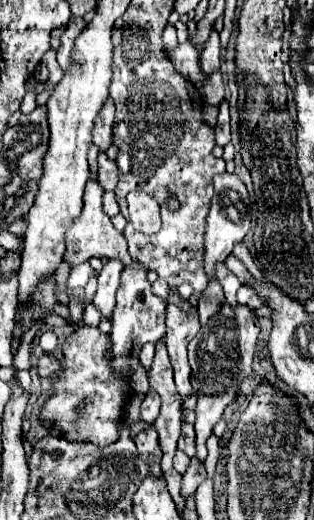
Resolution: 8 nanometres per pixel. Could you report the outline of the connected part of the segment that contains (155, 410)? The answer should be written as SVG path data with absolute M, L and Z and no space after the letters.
M150 389L140 405L140 421L144 423L152 423L160 413L160 397L158 393L154 393L154 389Z

